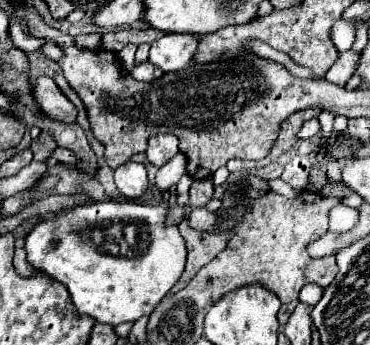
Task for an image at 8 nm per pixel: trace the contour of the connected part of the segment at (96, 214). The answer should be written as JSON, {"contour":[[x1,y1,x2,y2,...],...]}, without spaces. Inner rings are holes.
{"contour":[[116,201,62,211,56,219,36,225,26,237,28,263,64,283,80,313,114,327,124,321,134,323,154,311,184,271,186,241,176,225,166,223,166,213,168,207,164,203,150,207],[104,221,134,227,134,235,126,233,126,245,120,245,120,253,102,253,92,243,90,233],[52,241,56,241,56,245,52,245]]}

